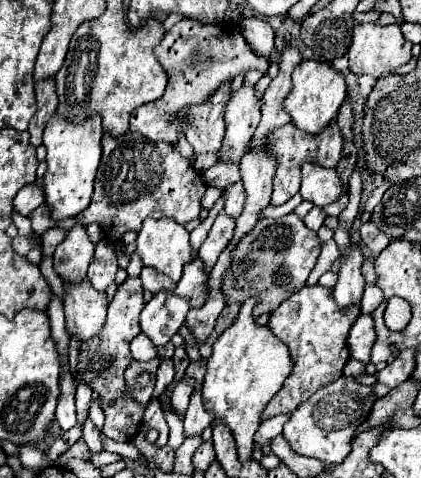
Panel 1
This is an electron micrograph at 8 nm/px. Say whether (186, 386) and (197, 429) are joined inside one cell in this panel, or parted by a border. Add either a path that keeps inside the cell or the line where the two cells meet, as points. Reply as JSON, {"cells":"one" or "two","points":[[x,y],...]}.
{"cells":"two","points":[[182,418],[186,415],[191,400],[191,395],[194,393],[194,391]]}

